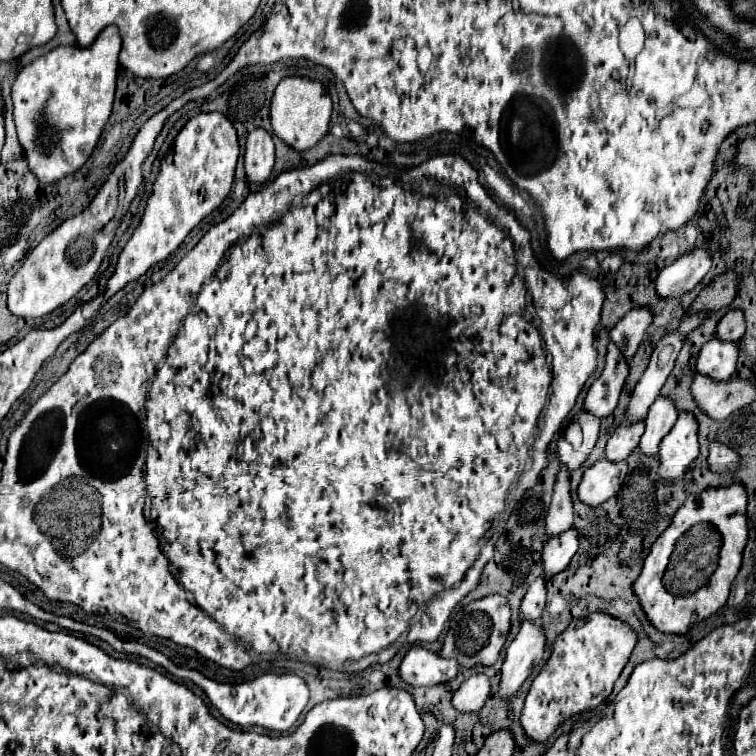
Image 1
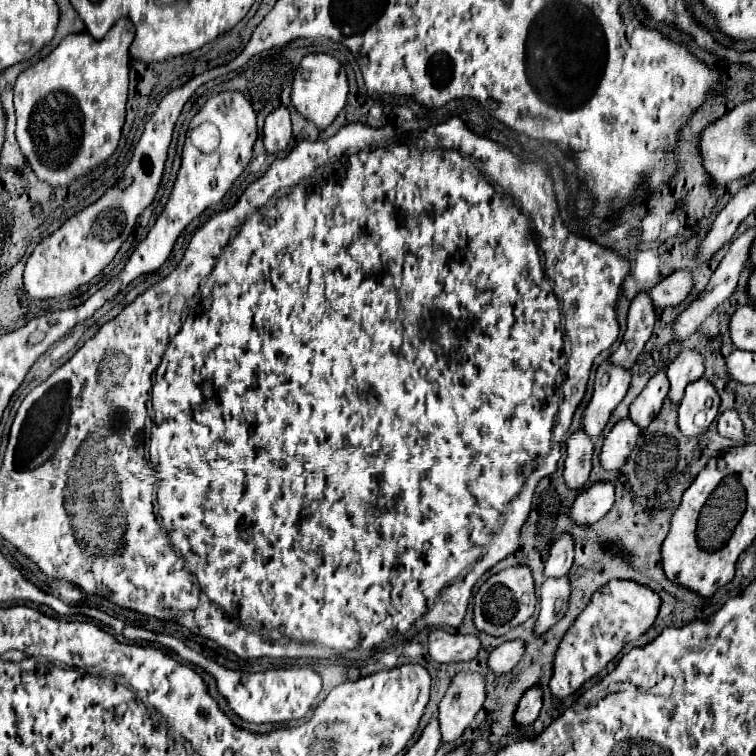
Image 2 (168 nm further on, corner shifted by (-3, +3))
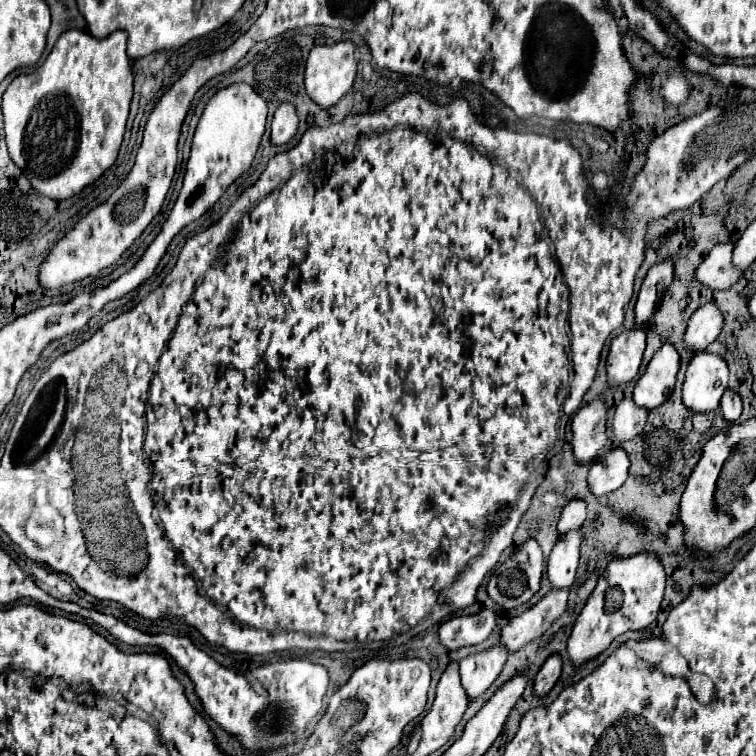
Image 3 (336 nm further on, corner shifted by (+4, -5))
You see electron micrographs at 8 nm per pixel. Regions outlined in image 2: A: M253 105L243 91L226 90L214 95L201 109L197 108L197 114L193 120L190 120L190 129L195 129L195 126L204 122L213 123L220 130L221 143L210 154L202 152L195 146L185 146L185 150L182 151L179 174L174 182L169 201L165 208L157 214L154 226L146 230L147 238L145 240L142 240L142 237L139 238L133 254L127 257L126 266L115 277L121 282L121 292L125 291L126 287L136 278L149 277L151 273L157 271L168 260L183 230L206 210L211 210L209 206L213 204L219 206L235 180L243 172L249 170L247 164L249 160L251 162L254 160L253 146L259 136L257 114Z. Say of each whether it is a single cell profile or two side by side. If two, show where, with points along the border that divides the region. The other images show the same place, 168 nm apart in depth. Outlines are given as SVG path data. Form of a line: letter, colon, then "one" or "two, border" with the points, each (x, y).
A: one

